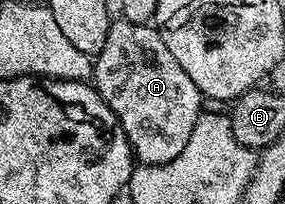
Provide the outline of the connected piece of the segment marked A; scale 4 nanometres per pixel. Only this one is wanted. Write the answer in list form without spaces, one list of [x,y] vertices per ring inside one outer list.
[[[122,17],[114,18],[107,29],[107,41],[95,56],[91,82],[103,101],[107,101],[111,113],[115,113],[123,133],[127,133],[133,158],[138,164],[147,167],[163,165],[171,161],[171,157],[179,157],[179,153],[183,153],[183,145],[187,145],[187,140],[191,138],[191,129],[195,129],[195,121],[201,116],[203,96],[195,81],[187,77],[187,69],[183,69],[183,65],[175,61],[171,49],[167,49],[156,26],[132,23]]]

